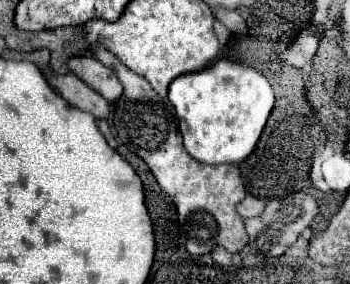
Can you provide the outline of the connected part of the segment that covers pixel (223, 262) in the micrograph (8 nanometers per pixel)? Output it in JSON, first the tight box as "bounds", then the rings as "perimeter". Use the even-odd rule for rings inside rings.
{"bounds":[212,246,232,266],"perimeter":[[[216,246],[216,248],[212,250],[212,258],[214,258],[214,262],[220,264],[220,266],[230,266],[230,264],[232,264],[232,254],[230,254],[226,248],[222,248],[222,246]]]}

